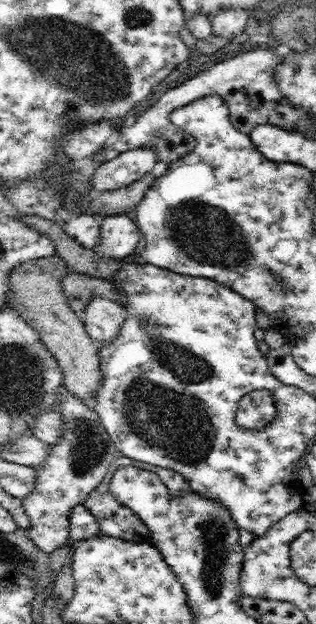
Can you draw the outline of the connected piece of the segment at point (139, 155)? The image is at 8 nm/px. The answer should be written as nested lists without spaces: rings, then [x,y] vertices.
[[[131,148],[100,164],[90,184],[104,192],[124,188],[151,173],[157,162],[155,148]]]

